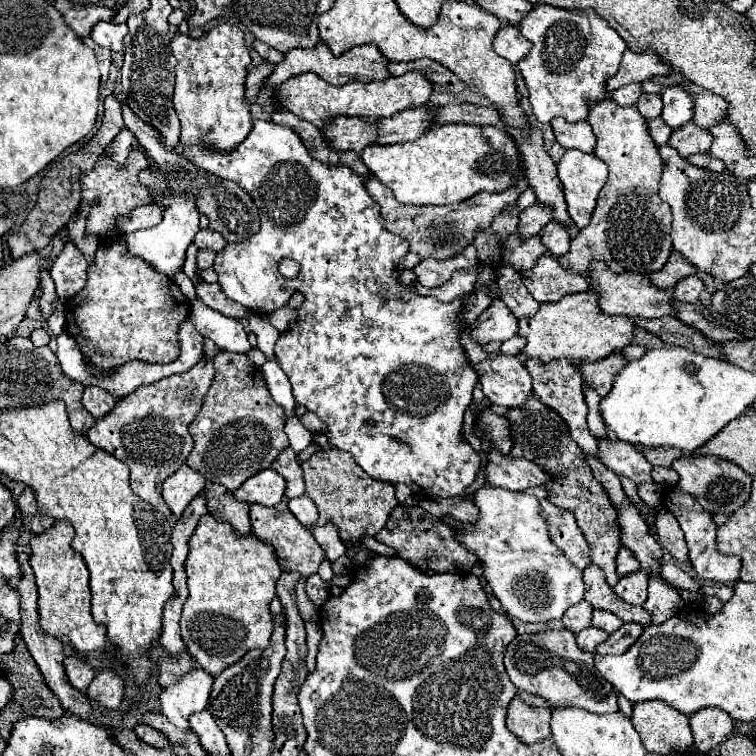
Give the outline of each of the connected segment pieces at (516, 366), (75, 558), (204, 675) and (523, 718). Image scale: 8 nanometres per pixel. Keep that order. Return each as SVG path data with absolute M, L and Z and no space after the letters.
M499 355L495 359L485 359L475 367L483 393L503 407L521 407L529 395L533 395L531 375L517 357Z
M55 521L51 529L31 539L31 567L37 577L39 589L39 615L41 629L53 637L67 637L75 649L85 655L91 649L101 649L107 643L105 625L97 625L91 617L91 591L89 571L79 553L71 547L73 527L65 521Z
M195 665L189 669L175 685L159 693L161 713L177 727L191 729L187 715L203 711L209 703L209 693L213 689L213 675L203 667Z
M519 695L513 697L507 709L507 727L523 743L535 743L551 737L549 719L551 719L551 709L529 707L519 699Z

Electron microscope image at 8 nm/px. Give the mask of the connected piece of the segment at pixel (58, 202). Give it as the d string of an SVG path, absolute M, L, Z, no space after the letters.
M109 95L105 97L105 115L103 115L103 121L101 121L101 127L97 131L97 135L85 143L79 151L75 153L69 153L69 155L63 155L61 159L57 159L53 163L53 167L49 169L49 173L41 179L41 185L39 185L39 199L35 203L35 207L31 209L31 213L27 215L25 223L21 225L19 233L13 233L9 235L7 239L7 245L11 249L11 257L13 261L17 261L21 255L25 253L31 253L35 249L45 249L51 241L51 237L67 225L71 213L79 207L81 203L81 179L85 177L85 173L89 169L95 167L95 163L99 161L99 155L105 151L105 147L117 137L117 133L125 127L123 123L123 117L121 117L121 103L117 101L115 95Z

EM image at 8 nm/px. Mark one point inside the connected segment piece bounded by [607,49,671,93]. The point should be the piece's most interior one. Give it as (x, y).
(635, 67)

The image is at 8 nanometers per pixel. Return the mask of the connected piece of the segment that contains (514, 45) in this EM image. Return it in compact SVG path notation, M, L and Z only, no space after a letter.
M505 25L499 29L495 41L493 41L495 53L509 59L513 65L517 65L525 53L531 49L531 41L521 35L521 31L515 25Z

